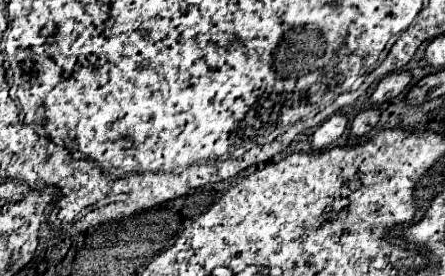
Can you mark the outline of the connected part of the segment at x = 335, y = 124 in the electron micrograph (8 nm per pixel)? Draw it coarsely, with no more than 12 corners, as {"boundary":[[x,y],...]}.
{"boundary":[[333,115],[311,137],[315,151],[329,147],[347,129],[345,115]]}

